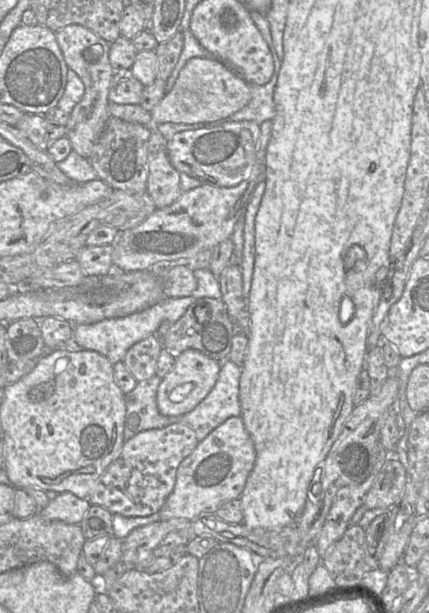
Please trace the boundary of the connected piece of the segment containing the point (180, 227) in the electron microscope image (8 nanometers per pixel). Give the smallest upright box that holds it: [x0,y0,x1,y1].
[112,120,272,270]

